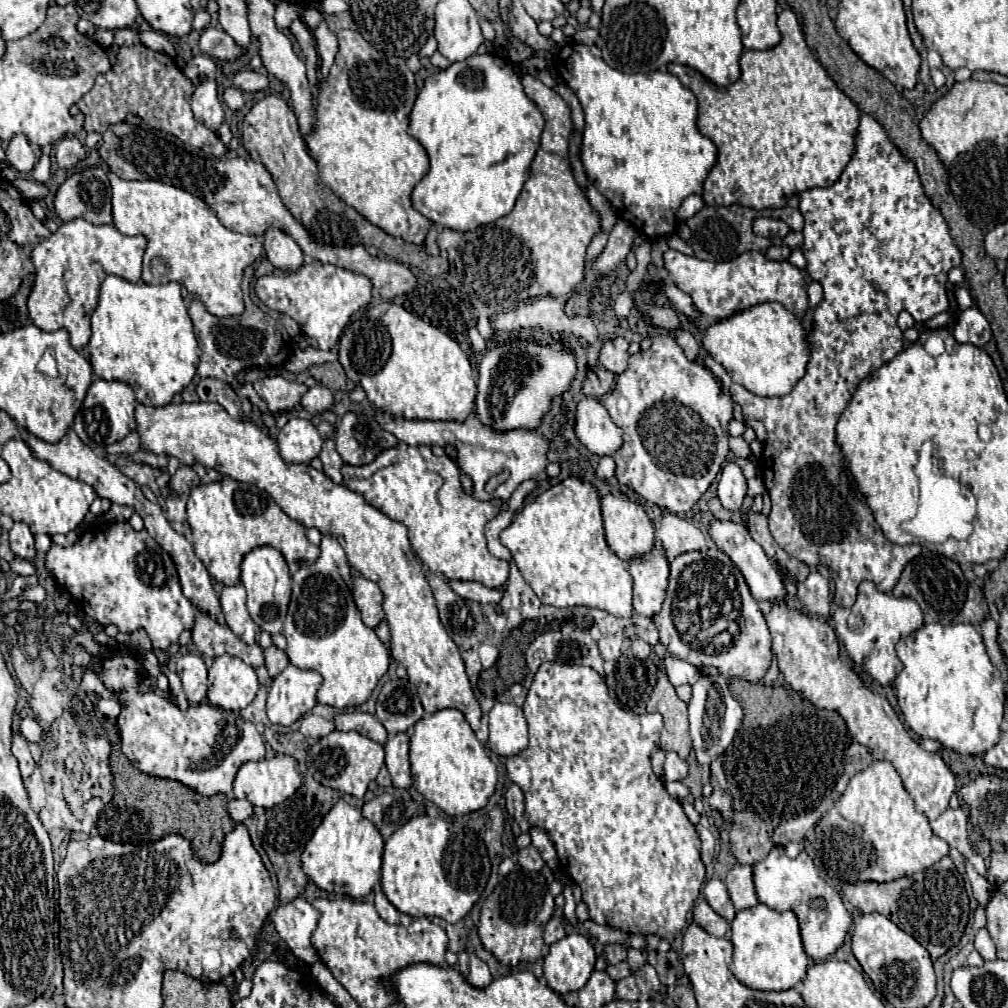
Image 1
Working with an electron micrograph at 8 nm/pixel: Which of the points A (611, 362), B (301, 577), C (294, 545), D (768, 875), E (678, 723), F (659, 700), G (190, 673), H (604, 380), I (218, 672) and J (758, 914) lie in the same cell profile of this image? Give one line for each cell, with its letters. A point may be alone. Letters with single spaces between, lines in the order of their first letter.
A
B
C
D
E F
G
H
I
J

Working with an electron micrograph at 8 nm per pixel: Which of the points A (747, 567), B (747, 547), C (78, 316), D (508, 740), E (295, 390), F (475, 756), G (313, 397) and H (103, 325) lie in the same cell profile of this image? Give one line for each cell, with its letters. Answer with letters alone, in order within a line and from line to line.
A B
C
D
E
F
G
H

